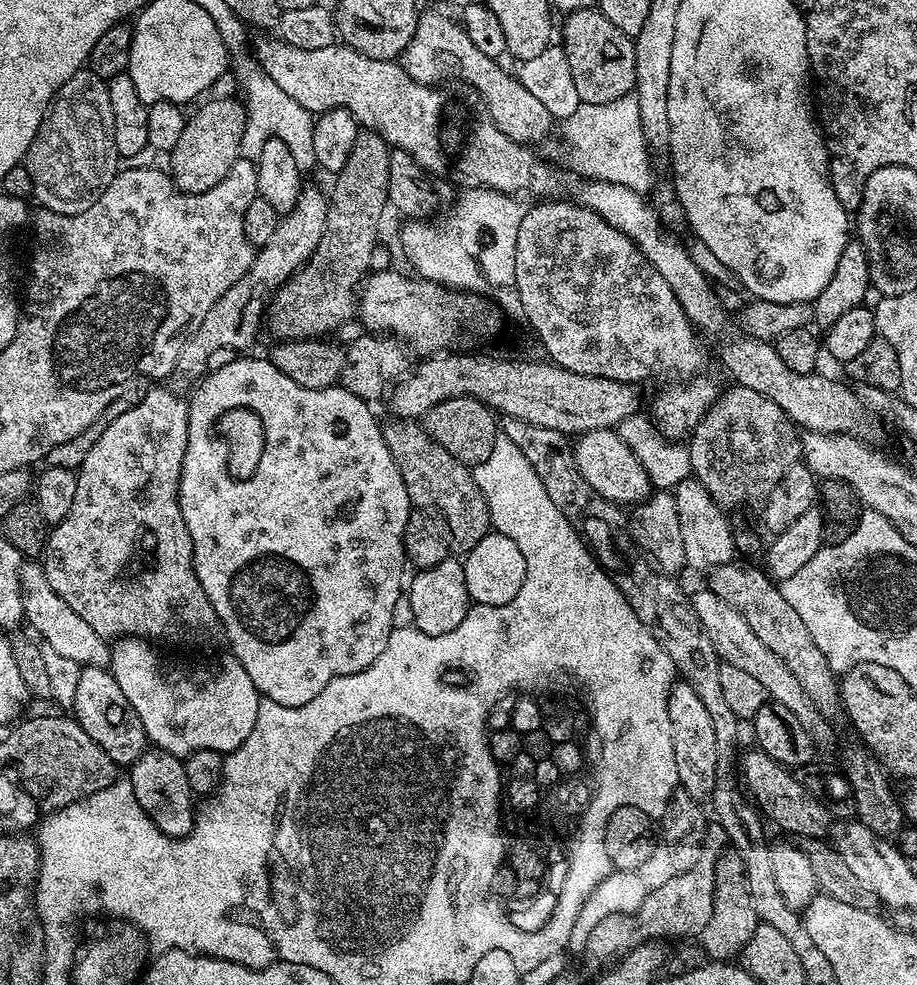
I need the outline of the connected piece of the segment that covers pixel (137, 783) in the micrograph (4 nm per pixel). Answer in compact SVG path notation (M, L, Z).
M152 746L141 754L130 766L130 783L134 790L134 798L138 798L138 806L146 810L148 817L167 836L187 836L196 821L196 812L192 801L194 795L190 782L187 781L185 761L179 756L164 752L161 748Z

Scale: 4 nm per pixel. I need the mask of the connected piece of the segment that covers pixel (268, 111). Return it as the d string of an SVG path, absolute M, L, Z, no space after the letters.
M263 70L246 73L242 100L248 114L248 121L240 143L240 151L245 157L259 157L264 144L275 138L286 142L286 146L290 146L290 154L294 154L301 170L317 167L314 138L312 137L313 113L306 111L294 98L290 98L290 94L286 94L286 90L282 90L282 86L274 82L274 78L270 78Z

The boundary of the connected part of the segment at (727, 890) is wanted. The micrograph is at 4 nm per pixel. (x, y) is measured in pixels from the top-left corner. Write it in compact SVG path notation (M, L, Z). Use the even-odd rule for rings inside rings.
M725 851L716 864L716 889L713 898L713 914L698 934L698 943L705 957L716 962L728 962L739 957L740 951L750 942L754 930L761 924L750 898L748 879L744 876L745 857L739 851Z

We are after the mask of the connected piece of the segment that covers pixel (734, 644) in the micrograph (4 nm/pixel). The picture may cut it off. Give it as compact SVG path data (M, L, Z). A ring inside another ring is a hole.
M701 590L694 594L692 592L690 601L706 634L713 640L714 650L717 651L723 663L738 666L738 670L746 670L746 674L758 678L758 682L762 682L765 693L775 703L786 706L786 710L790 710L794 715L804 718L807 717L808 711L813 711L812 701L802 690L798 678L794 678L794 674L790 674L790 666L786 666L786 662L782 662L782 658L778 658L778 654L774 654L774 650L767 648L758 639L758 634L754 634L754 630L750 630L746 618L742 618L742 614L738 614L738 610L734 610L734 606L730 606L725 600L718 598L718 594L707 590Z

